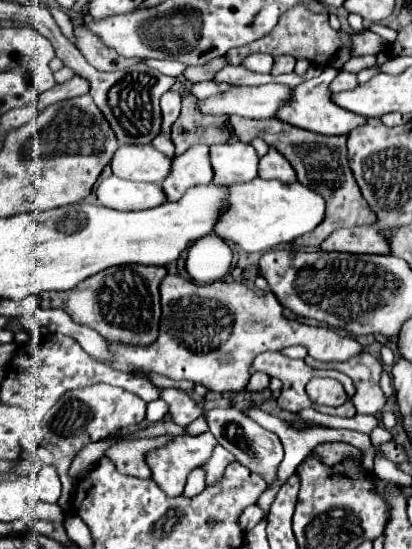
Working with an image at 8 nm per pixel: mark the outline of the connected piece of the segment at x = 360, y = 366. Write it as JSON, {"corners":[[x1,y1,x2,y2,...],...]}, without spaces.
{"corners":[[363,351,345,362,317,362,306,356,305,362,313,368,333,368,347,374,355,382,356,393,351,398,357,413,377,414,385,406,385,394,379,386,383,364,373,355]]}

